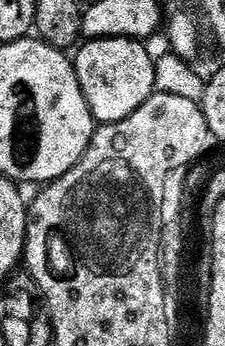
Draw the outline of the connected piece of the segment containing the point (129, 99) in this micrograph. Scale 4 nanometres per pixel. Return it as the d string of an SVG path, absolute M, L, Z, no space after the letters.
M102 37L99 41L85 40L75 50L74 64L78 83L97 122L112 124L126 119L153 94L157 62L148 54L144 45L147 44L131 37Z

